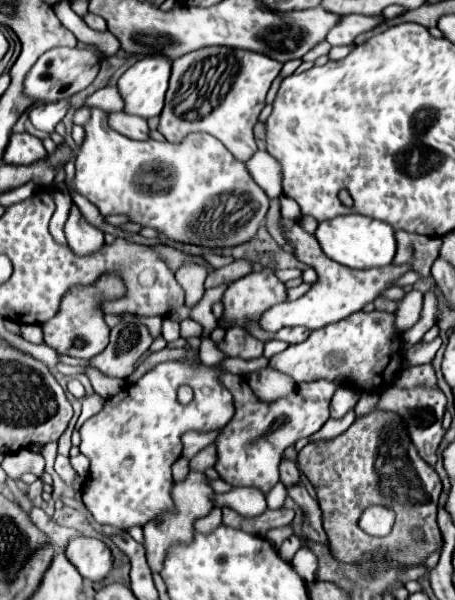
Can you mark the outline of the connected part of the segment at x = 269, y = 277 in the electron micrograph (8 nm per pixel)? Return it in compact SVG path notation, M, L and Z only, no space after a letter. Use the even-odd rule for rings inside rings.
M265 268L263 272L251 272L229 288L223 294L225 316L223 320L243 326L245 320L259 320L259 314L285 300L285 284L277 280L275 272Z

